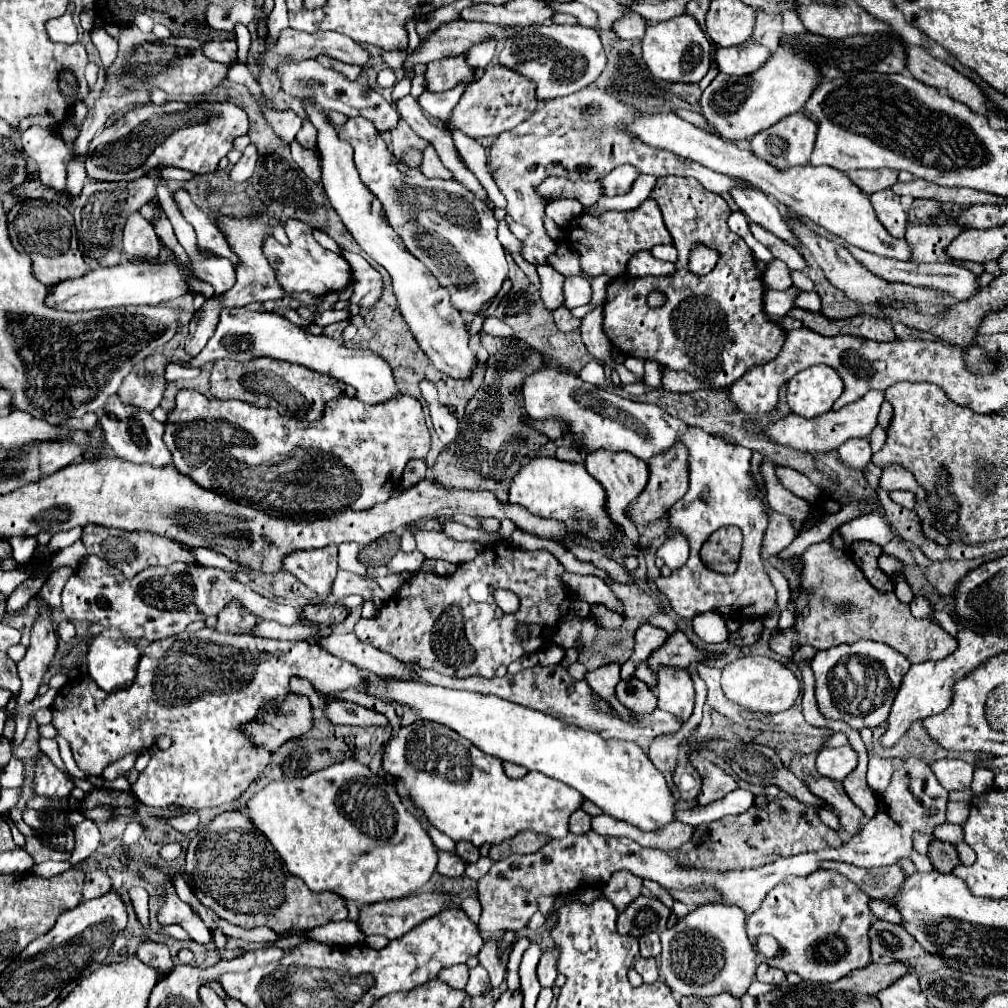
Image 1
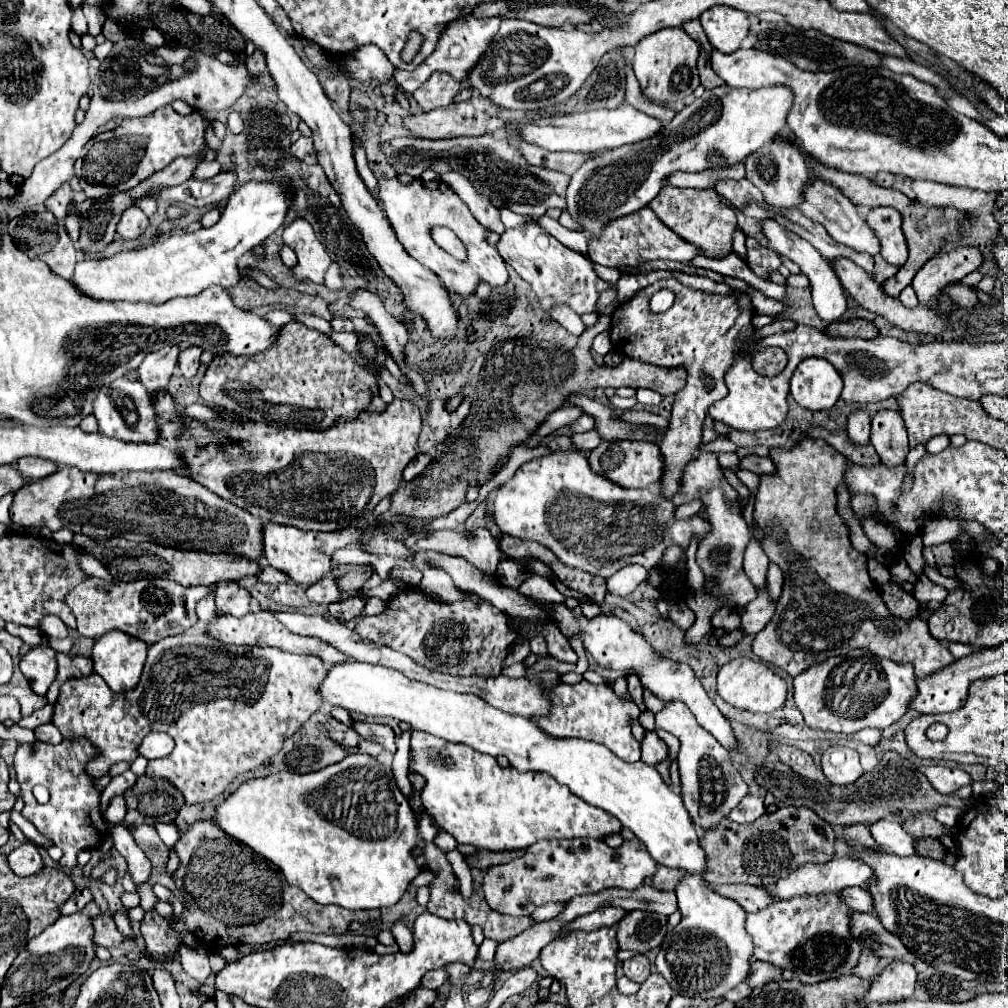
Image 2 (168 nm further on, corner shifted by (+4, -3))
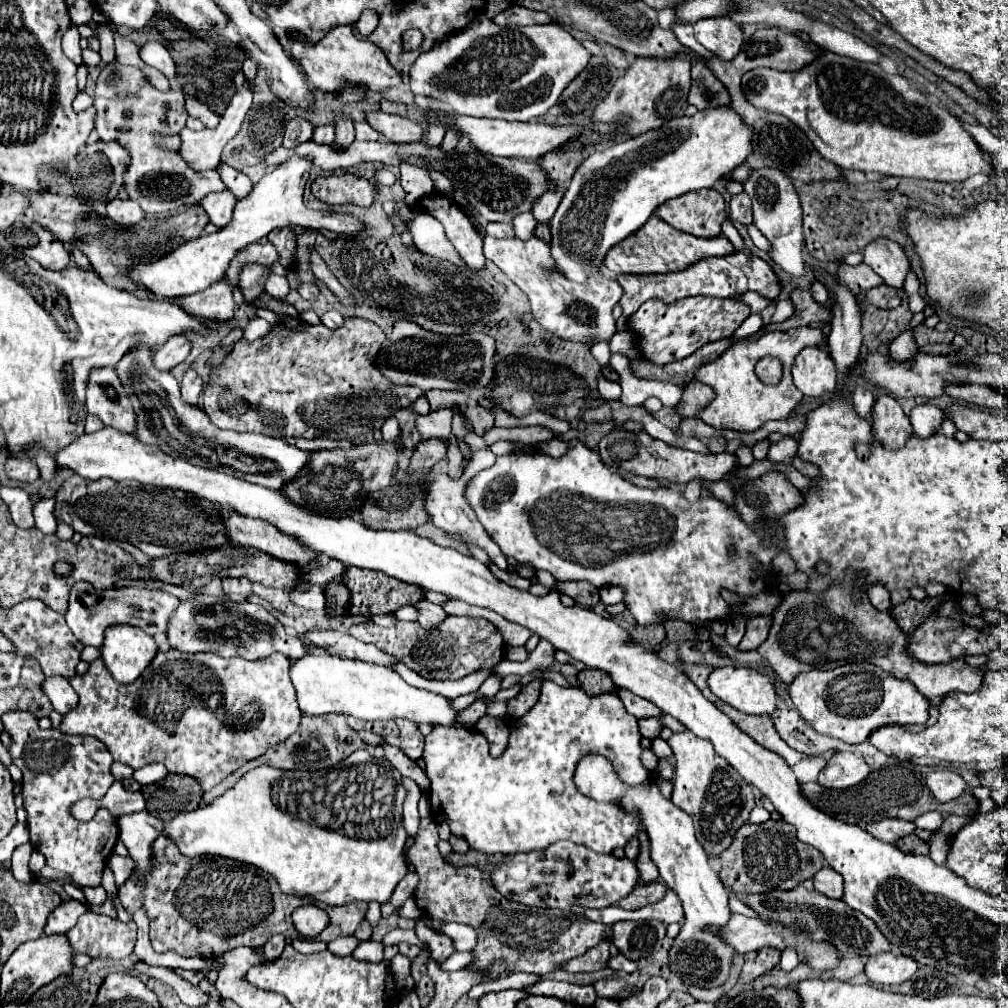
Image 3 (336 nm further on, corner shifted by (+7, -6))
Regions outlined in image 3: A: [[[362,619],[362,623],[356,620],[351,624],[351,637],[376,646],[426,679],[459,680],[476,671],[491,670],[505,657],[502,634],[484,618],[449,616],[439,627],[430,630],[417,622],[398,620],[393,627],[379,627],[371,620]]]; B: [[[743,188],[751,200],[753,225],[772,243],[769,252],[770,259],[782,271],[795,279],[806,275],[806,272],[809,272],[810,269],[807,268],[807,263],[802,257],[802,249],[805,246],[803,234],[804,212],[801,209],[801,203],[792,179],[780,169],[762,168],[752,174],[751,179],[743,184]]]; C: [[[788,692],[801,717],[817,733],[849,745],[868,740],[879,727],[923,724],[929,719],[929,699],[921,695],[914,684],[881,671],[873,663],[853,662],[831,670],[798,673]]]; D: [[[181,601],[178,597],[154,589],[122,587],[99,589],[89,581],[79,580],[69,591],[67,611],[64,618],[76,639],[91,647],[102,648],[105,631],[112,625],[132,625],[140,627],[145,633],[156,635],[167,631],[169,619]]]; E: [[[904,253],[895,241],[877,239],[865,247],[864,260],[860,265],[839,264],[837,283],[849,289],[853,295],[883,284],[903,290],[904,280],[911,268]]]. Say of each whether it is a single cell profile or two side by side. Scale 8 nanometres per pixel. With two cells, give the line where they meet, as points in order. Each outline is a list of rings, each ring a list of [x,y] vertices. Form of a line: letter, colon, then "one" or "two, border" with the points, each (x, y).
A: one
B: one
C: one
D: one
E: two, border (863, 262), (875, 272), (884, 283)

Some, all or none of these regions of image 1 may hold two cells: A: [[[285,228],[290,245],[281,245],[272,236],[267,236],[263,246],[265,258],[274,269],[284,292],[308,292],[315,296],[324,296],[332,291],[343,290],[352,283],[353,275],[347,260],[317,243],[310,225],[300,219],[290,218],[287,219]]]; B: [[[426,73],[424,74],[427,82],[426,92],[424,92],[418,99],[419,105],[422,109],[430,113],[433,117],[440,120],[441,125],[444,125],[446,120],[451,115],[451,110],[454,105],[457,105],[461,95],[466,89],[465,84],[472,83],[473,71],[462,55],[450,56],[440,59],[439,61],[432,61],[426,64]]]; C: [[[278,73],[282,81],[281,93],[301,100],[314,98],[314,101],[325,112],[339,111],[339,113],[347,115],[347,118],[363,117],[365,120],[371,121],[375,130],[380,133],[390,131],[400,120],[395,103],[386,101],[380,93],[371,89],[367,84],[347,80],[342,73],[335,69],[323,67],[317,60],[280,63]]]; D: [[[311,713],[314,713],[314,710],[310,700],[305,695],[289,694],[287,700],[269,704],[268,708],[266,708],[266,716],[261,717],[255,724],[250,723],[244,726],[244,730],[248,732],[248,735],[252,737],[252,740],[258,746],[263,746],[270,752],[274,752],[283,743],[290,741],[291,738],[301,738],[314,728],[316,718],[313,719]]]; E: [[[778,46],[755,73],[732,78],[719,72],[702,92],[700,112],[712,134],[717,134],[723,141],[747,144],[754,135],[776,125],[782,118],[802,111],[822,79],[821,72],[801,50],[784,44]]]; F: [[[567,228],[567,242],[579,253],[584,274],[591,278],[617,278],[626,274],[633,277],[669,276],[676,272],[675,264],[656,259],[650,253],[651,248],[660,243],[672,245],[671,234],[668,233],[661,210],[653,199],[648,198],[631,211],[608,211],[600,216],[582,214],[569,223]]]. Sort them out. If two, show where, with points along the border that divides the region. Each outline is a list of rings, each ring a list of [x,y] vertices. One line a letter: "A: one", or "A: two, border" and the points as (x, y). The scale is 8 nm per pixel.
A: one
B: two, border (464, 84), (460, 82), (443, 92), (426, 92)
C: one
D: one
E: one
F: two, border (649, 251), (637, 252), (626, 265), (626, 273)

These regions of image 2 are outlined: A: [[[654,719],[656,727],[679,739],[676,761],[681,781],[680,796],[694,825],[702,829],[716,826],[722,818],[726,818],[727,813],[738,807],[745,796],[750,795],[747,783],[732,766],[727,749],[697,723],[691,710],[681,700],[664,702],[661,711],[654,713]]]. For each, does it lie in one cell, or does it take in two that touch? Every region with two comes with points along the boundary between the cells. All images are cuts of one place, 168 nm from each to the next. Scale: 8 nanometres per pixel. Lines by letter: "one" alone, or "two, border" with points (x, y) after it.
A: one

